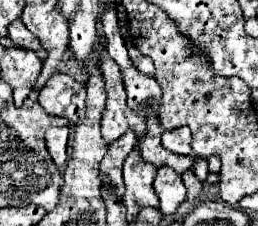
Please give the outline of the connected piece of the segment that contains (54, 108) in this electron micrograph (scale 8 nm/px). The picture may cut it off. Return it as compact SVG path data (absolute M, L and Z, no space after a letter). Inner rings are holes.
M56 72L56 76L38 92L38 102L48 114L66 116L72 124L78 124L84 118L84 100L86 88L60 72Z

